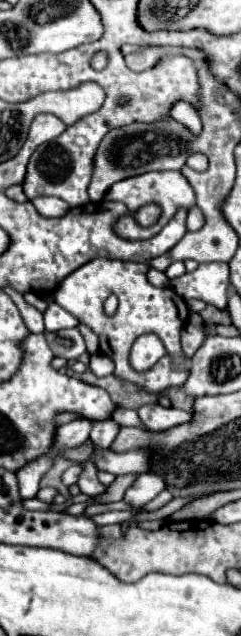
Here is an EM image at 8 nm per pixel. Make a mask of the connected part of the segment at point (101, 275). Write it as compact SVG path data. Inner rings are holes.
M93 259L68 275L54 292L55 301L73 313L79 323L87 325L99 337L99 349L115 363L115 377L127 383L137 385L147 393L161 393L165 387L179 387L187 379L187 361L181 357L181 329L188 321L188 309L185 301L171 287L153 287L147 283L145 263L129 263L129 261L111 261L111 259ZM109 296L116 296L119 305L113 315L107 315L103 305ZM155 333L163 345L167 355L155 363L149 373L137 373L129 365L131 345L139 335Z

